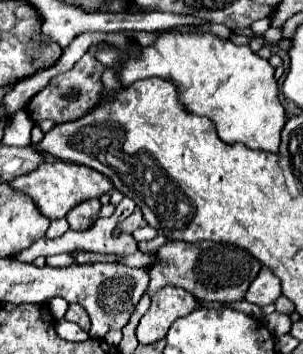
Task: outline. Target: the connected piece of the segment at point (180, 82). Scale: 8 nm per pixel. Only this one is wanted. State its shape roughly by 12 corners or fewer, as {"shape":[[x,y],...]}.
{"shape":[[212,34],[116,46],[122,86],[160,76],[218,136],[278,154],[286,110],[274,68]]}

